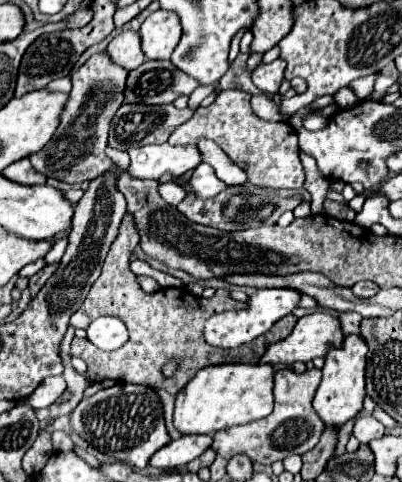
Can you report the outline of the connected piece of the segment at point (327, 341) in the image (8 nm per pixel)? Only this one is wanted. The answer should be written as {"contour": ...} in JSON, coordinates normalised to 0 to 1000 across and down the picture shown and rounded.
{"contour":[[[774,649],[739,666],[729,691],[714,703],[679,712],[649,741],[649,753],[764,753],[784,741],[808,741],[823,720],[848,720],[853,703],[858,695],[848,687],[843,662],[813,649]]]}

